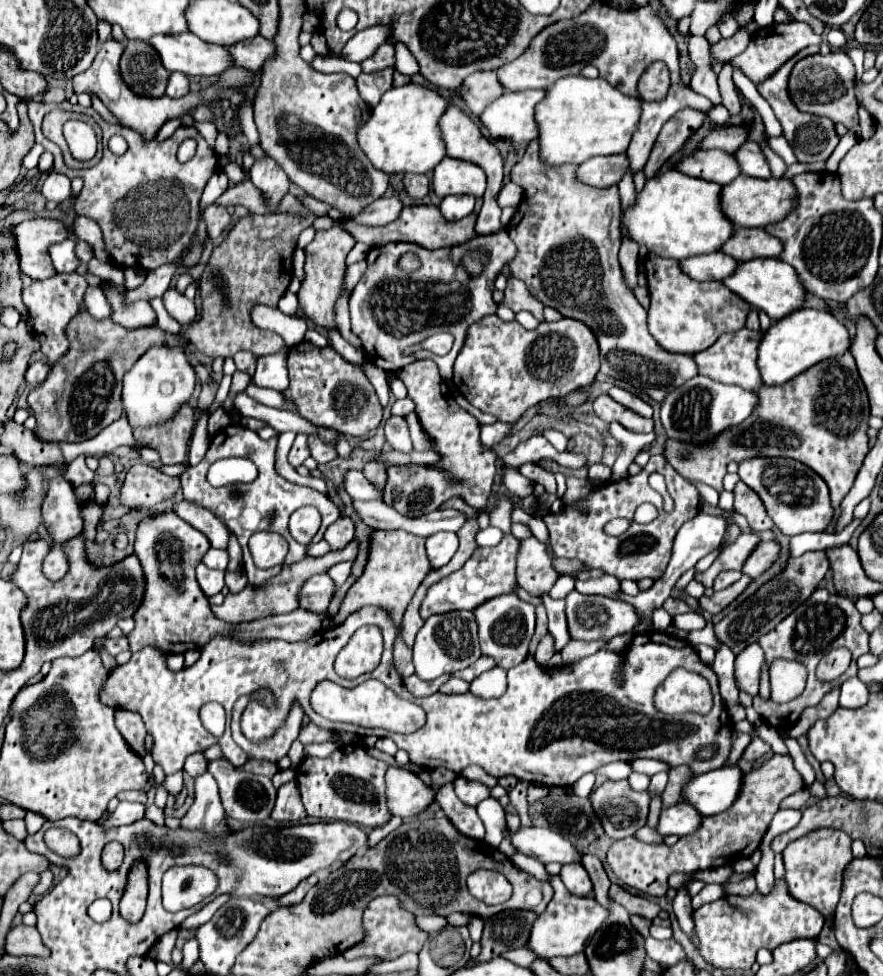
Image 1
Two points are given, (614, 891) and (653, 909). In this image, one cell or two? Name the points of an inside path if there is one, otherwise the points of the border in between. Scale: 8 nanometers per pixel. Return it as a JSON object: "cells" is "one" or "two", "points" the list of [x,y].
{"cells":"one","points":[[633,905]]}

